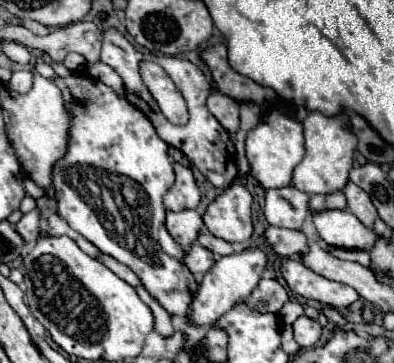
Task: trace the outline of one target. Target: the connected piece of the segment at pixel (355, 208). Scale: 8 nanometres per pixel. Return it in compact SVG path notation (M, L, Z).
M347 183L343 189L345 197L347 197L347 209L365 225L365 227L373 227L373 221L377 219L377 209L371 203L371 197L357 187L355 183Z

